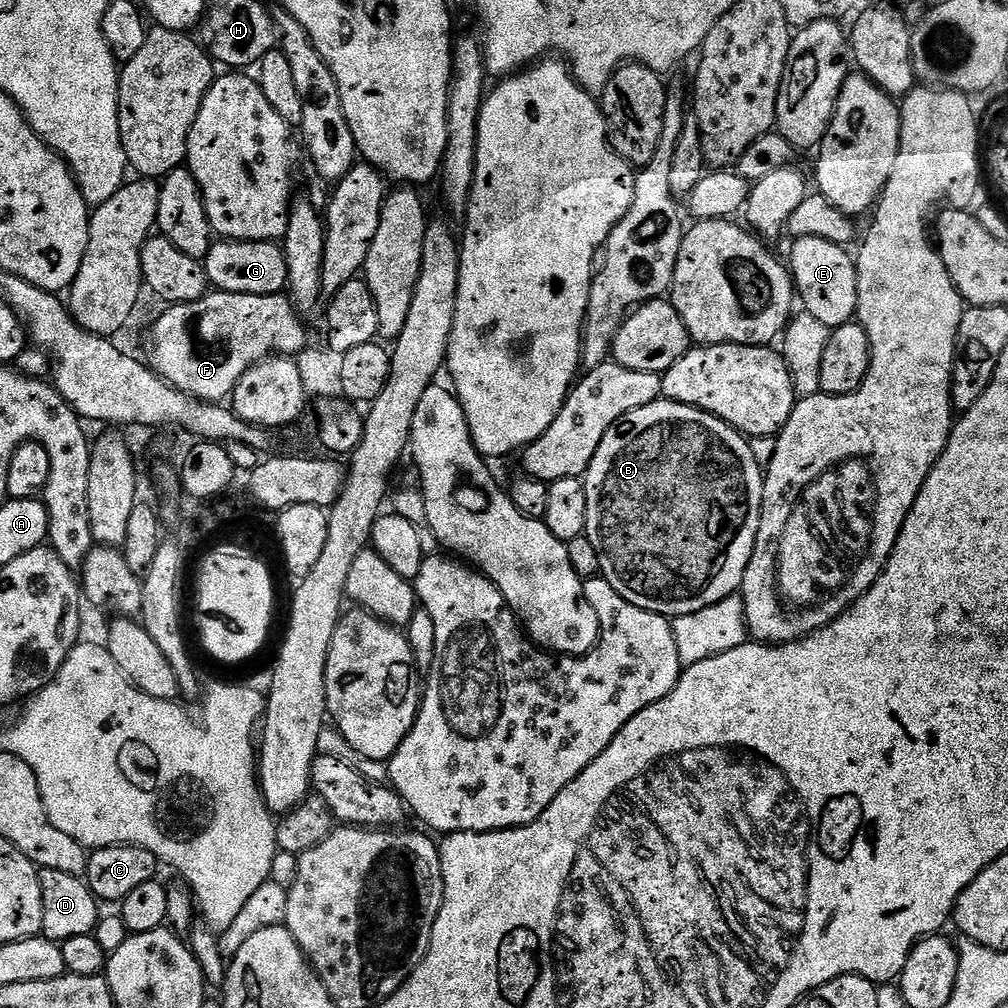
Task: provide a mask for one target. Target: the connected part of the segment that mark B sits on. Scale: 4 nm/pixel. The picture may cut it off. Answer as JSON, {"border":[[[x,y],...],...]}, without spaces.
{"border":[[[663,398],[656,400],[650,406],[630,410],[630,414],[626,414],[618,423],[612,424],[610,430],[606,430],[606,438],[602,438],[588,471],[582,477],[586,490],[584,531],[590,542],[594,542],[594,550],[598,550],[600,576],[606,582],[610,582],[610,586],[614,586],[614,590],[618,590],[618,594],[622,594],[626,602],[634,602],[634,606],[642,606],[642,610],[657,612],[669,618],[694,614],[694,610],[714,606],[714,602],[722,602],[722,598],[737,595],[741,591],[746,566],[750,566],[750,558],[754,554],[758,538],[760,507],[764,501],[764,478],[762,467],[751,454],[749,441],[717,416]]]}

